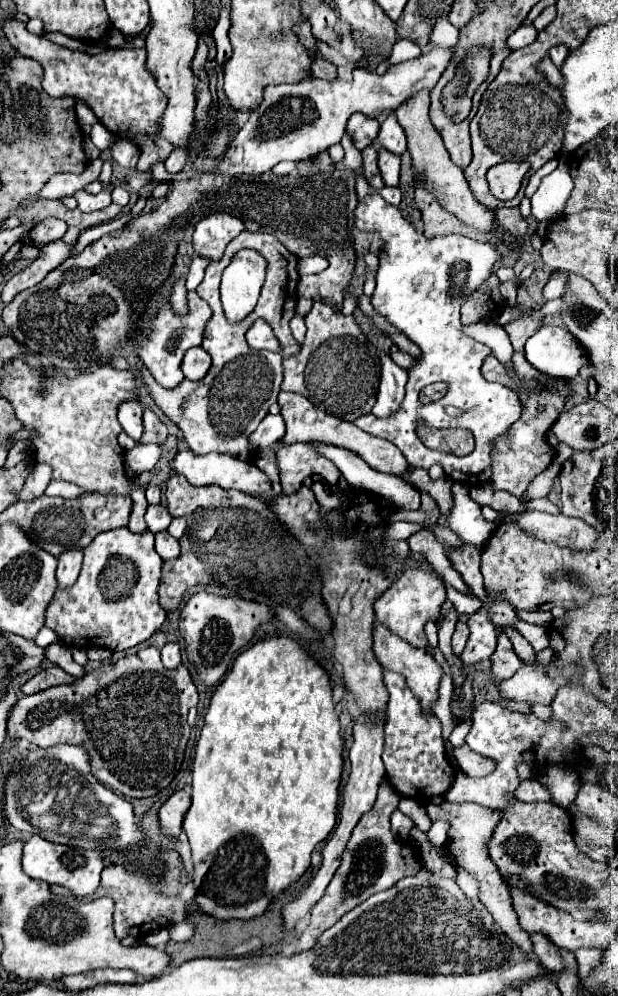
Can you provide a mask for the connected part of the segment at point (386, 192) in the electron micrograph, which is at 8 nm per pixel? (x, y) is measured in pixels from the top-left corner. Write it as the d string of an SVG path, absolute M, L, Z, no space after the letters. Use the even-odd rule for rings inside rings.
M383 187L379 195L391 205L399 206L401 203L402 195L398 187Z

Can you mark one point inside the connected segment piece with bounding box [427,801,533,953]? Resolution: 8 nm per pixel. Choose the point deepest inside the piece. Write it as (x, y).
(471, 826)

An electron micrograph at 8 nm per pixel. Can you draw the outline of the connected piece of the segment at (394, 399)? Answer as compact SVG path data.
M377 349L377 355L381 359L381 383L377 393L377 403L373 407L375 417L389 417L405 397L405 383L407 383L407 371L397 367L395 361L381 349Z

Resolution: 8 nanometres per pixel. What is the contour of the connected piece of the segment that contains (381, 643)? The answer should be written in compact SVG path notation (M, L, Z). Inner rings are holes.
M375 621L375 625L373 625L373 655L375 655L375 659L377 659L385 669L395 671L395 673L401 673L401 675L407 679L409 689L419 697L421 705L423 705L425 709L431 709L433 701L437 699L437 687L439 687L441 675L443 675L441 665L433 659L431 653L427 653L425 649L417 649L417 647L409 645L409 643L403 641L399 635L391 633L385 623Z

